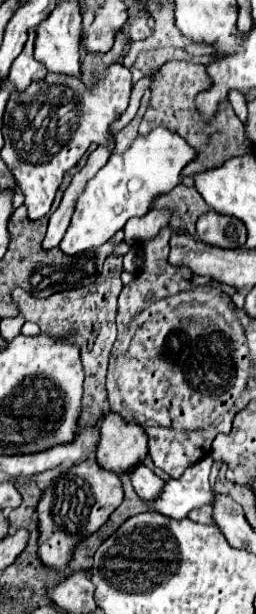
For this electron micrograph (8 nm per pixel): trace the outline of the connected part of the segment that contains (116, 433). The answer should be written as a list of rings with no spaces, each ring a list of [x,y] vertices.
[[[110,411],[102,417],[100,443],[96,461],[100,467],[116,475],[130,473],[148,455],[148,439],[144,429],[136,423],[126,423],[118,413]]]

